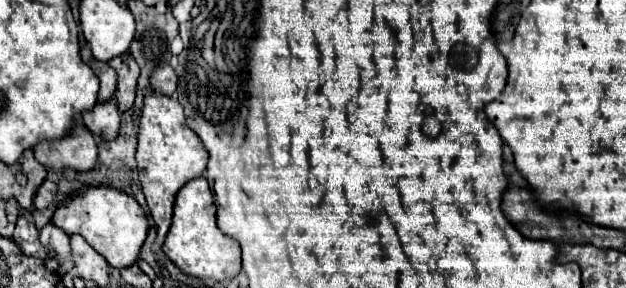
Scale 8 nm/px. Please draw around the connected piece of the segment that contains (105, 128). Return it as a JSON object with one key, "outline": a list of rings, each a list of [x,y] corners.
{"outline":[[[116,101],[98,103],[92,111],[86,111],[82,117],[84,125],[102,141],[114,141],[118,137],[120,129],[120,111],[116,107]]]}

